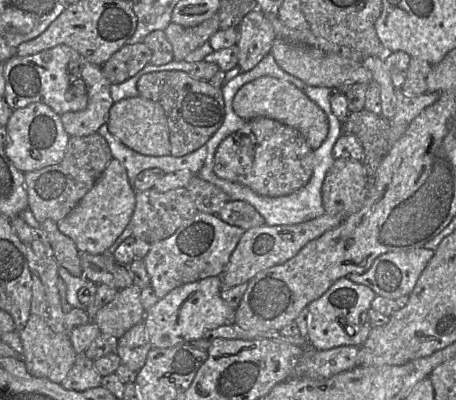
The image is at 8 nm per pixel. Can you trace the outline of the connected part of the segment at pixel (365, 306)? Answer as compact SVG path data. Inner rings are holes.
M347 277L334 282L322 296L307 306L311 313L307 333L309 348L329 350L339 346L362 346L372 330L368 310L375 297L376 293L368 286L356 284ZM346 326L355 329L356 333L348 335Z

